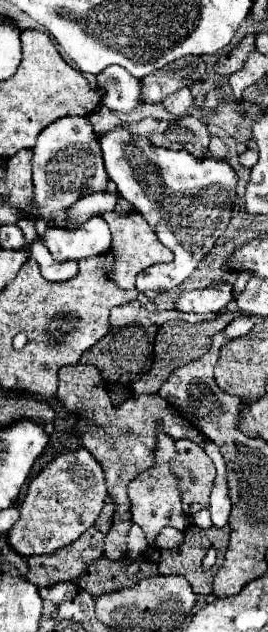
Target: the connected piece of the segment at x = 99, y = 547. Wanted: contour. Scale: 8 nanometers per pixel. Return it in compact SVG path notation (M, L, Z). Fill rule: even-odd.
M107 503L95 523L95 527L91 527L87 533L83 533L75 543L55 551L53 555L33 555L29 557L29 571L25 575L25 579L37 587L51 587L55 583L61 583L61 581L77 581L79 575L91 565L91 561L99 559L103 555L103 539L107 535L107 531L111 529L111 521L113 521L113 511L115 511L115 505L113 503Z

